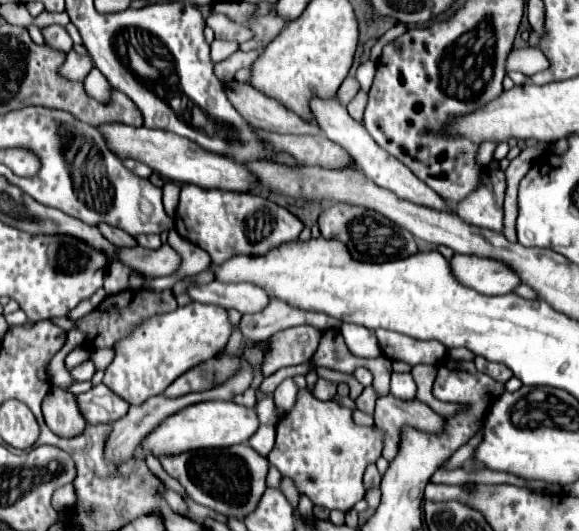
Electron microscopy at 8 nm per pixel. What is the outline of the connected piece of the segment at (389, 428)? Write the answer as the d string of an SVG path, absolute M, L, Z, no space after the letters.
M388 395L376 400L374 410L375 426L379 426L385 432L385 444L383 444L383 458L393 460L399 452L401 432L405 426L411 426L421 432L429 434L443 434L447 420L433 412L427 404L421 400L397 400Z

